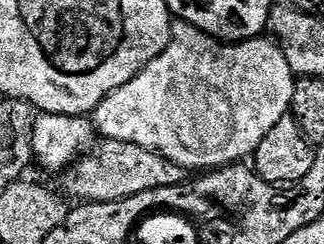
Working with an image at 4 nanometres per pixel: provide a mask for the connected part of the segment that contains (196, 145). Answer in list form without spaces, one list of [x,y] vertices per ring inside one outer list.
[[[175,20],[165,51],[152,59],[140,75],[105,97],[94,109],[92,120],[103,138],[148,147],[187,171],[213,171],[249,158],[260,147],[264,135],[288,116],[295,80],[288,59],[273,40],[217,41],[188,22]]]

